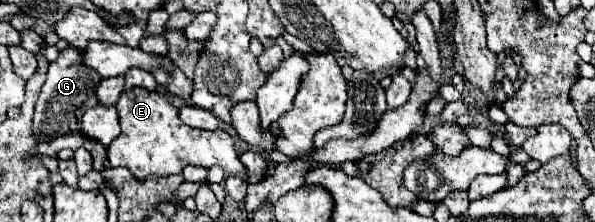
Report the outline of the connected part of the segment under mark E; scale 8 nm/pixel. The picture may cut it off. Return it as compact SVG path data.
M134 87L132 91L120 95L116 109L120 115L122 133L108 147L106 169L126 167L136 179L146 179L150 175L176 175L182 173L186 165L206 169L212 165L220 165L226 175L246 173L246 167L242 165L234 149L234 141L226 131L204 131L184 125L178 109L158 91Z

